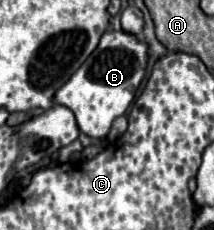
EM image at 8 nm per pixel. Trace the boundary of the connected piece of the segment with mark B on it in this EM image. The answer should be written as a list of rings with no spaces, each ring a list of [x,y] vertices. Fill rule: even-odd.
[[[108,30],[98,48],[88,56],[88,60],[72,74],[72,78],[54,94],[54,102],[70,108],[76,116],[80,132],[90,138],[104,138],[112,122],[126,114],[134,100],[134,94],[146,72],[146,50],[148,46],[136,36],[126,32]]]

